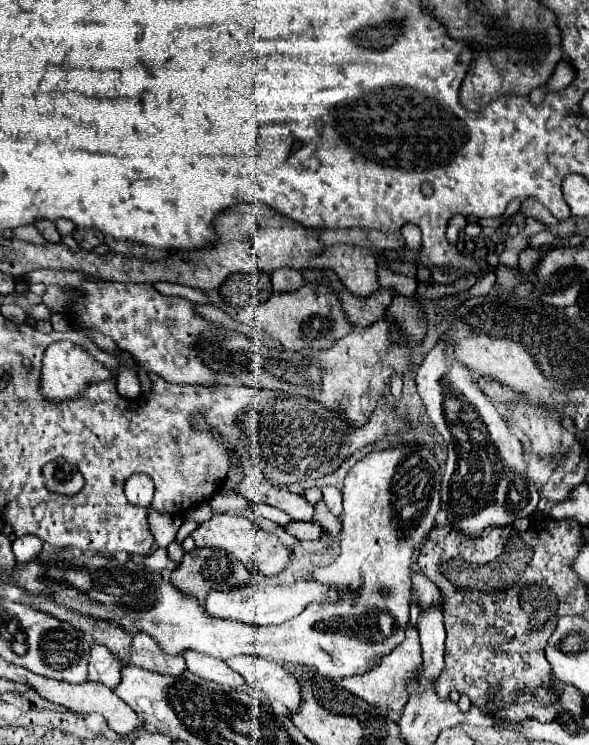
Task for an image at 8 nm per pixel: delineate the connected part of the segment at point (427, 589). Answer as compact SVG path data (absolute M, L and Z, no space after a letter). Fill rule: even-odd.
M413 572L413 592L417 596L417 604L421 610L435 606L437 602L443 602L441 590L421 572Z

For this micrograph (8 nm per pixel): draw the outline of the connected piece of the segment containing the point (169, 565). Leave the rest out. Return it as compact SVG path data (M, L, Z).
M157 548L153 554L149 554L145 558L145 566L149 570L157 570L157 572L165 572L171 574L175 568L179 568L179 562L173 562L167 554L167 548Z

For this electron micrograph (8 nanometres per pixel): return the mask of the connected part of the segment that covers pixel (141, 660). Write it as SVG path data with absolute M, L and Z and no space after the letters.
M143 632L133 635L128 662L130 666L145 668L149 672L167 674L167 676L181 676L187 670L183 656L165 656L157 648L156 642Z

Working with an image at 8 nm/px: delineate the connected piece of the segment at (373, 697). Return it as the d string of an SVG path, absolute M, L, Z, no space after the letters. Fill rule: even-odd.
M413 626L407 628L407 638L405 642L401 642L391 654L383 656L383 660L371 668L369 672L361 674L361 676L351 676L351 678L343 678L337 680L337 684L341 688L345 688L347 692L359 696L361 700L365 700L371 706L379 706L385 710L393 710L393 712L401 712L407 698L409 698L409 680L413 680L417 676L417 668L421 666L421 644L419 644L419 634Z

